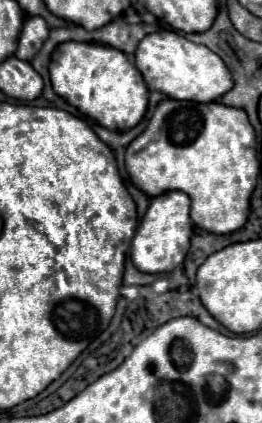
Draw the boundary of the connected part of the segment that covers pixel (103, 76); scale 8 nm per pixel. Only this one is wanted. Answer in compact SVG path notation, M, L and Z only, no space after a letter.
M64 42L56 46L50 60L50 80L58 96L108 130L124 132L134 128L148 106L148 88L138 68L128 62L124 52L102 44Z

